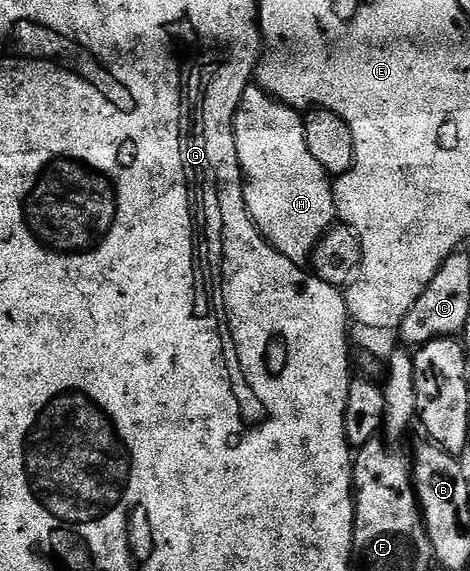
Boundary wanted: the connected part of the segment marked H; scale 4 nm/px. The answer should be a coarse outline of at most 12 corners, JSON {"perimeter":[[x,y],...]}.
{"perimeter":[[260,85],[239,100],[249,215],[305,264],[338,221],[305,120]]}

